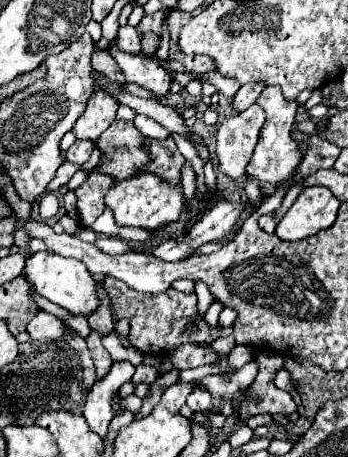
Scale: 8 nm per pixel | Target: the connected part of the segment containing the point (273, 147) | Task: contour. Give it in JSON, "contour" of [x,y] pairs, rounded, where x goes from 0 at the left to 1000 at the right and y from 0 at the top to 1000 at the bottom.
{"contour":[[[764,190],[747,204],[747,212],[736,217],[736,225],[759,239],[764,269],[759,269],[759,278],[747,287],[747,309],[741,309],[741,317],[730,326],[730,339],[724,339],[724,348],[718,348],[718,357],[707,365],[707,381],[724,383],[747,396],[799,405],[842,383],[851,361],[868,348],[856,339],[856,330],[851,330],[845,304],[833,300],[856,225],[851,221],[822,221],[810,212],[805,190]]]}

